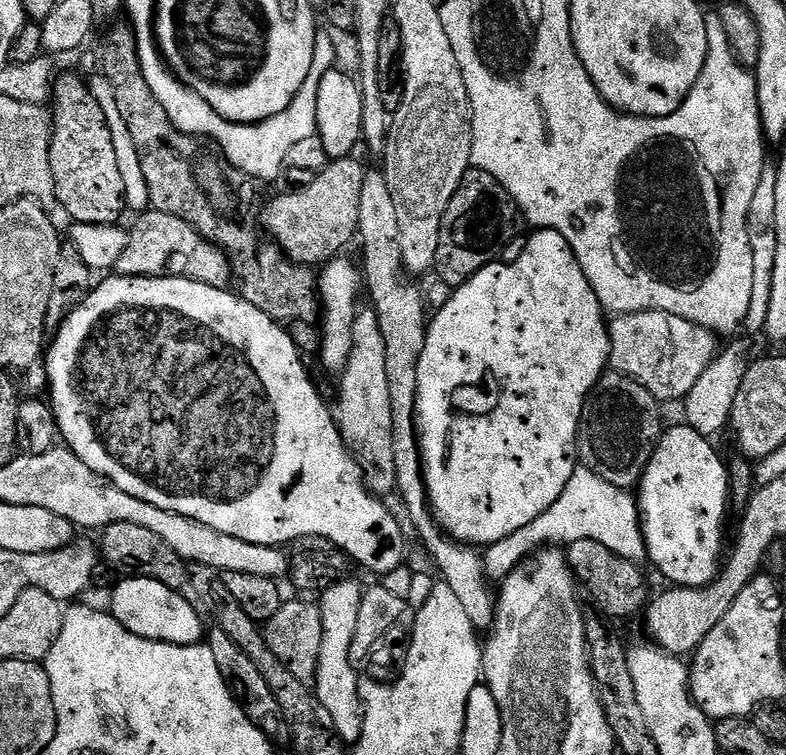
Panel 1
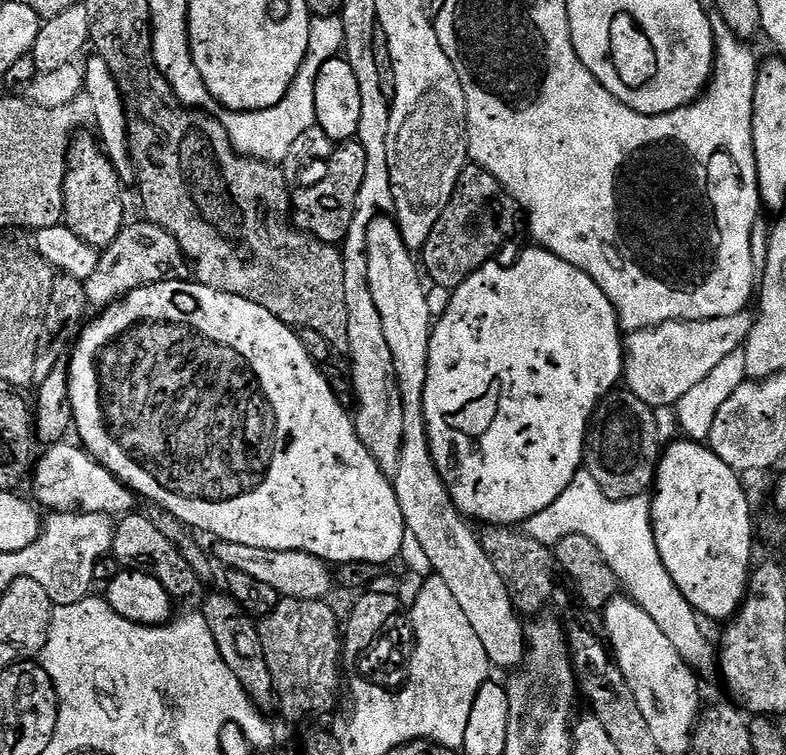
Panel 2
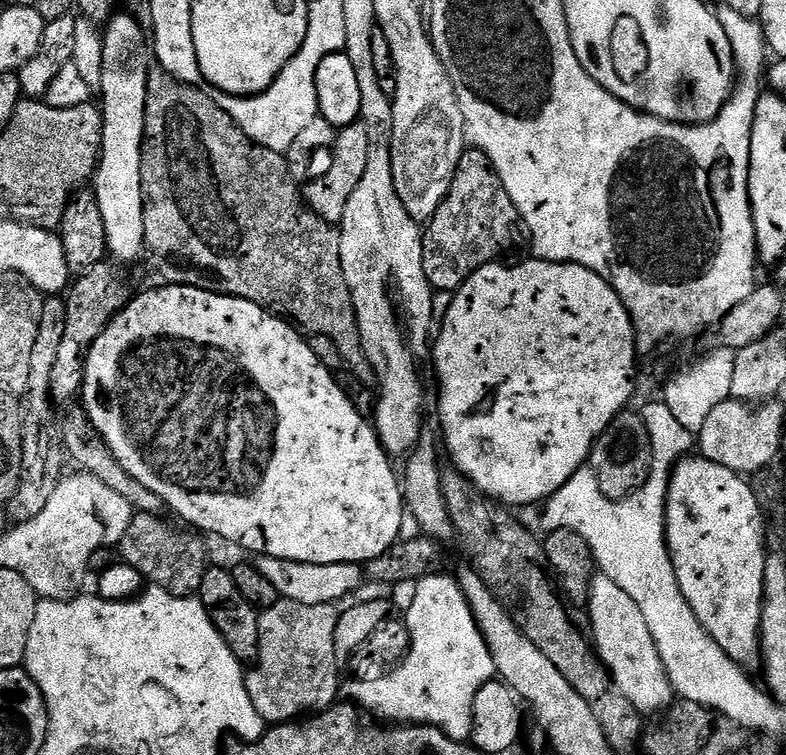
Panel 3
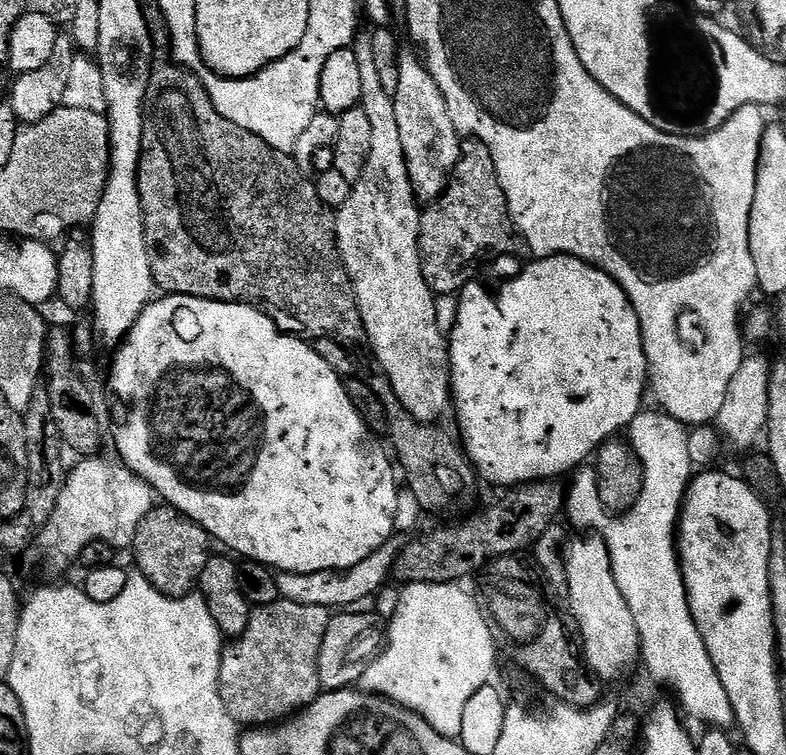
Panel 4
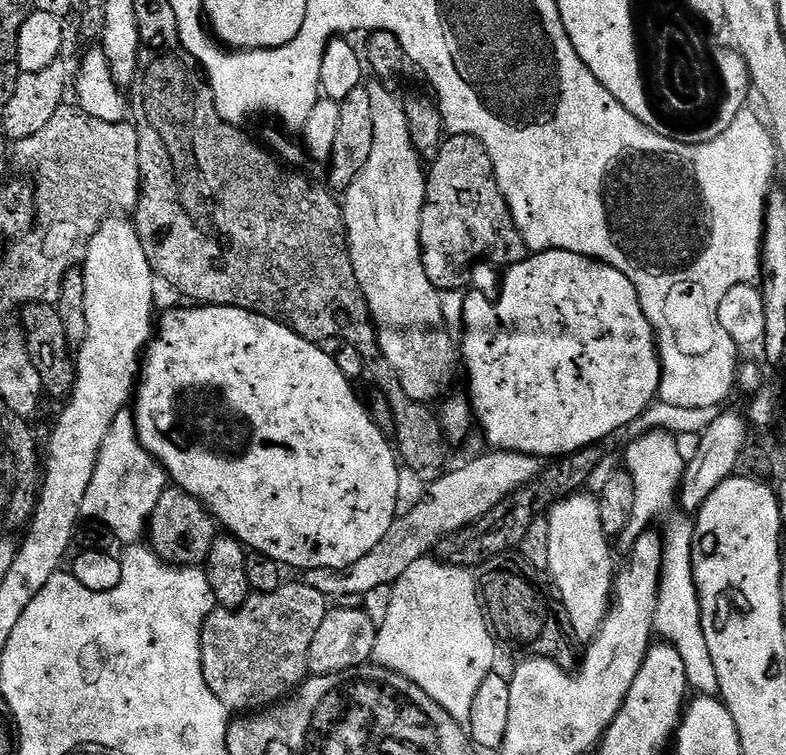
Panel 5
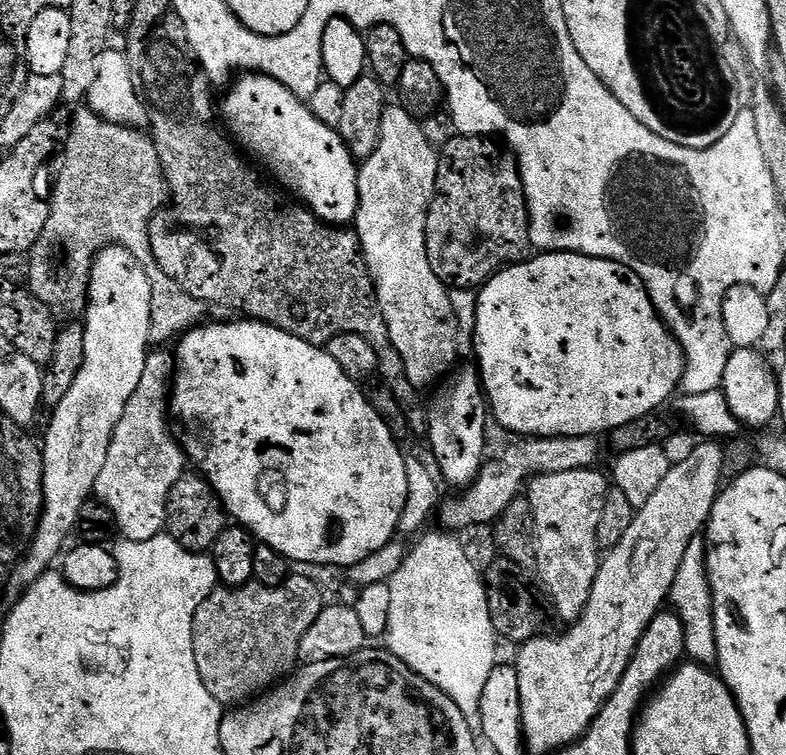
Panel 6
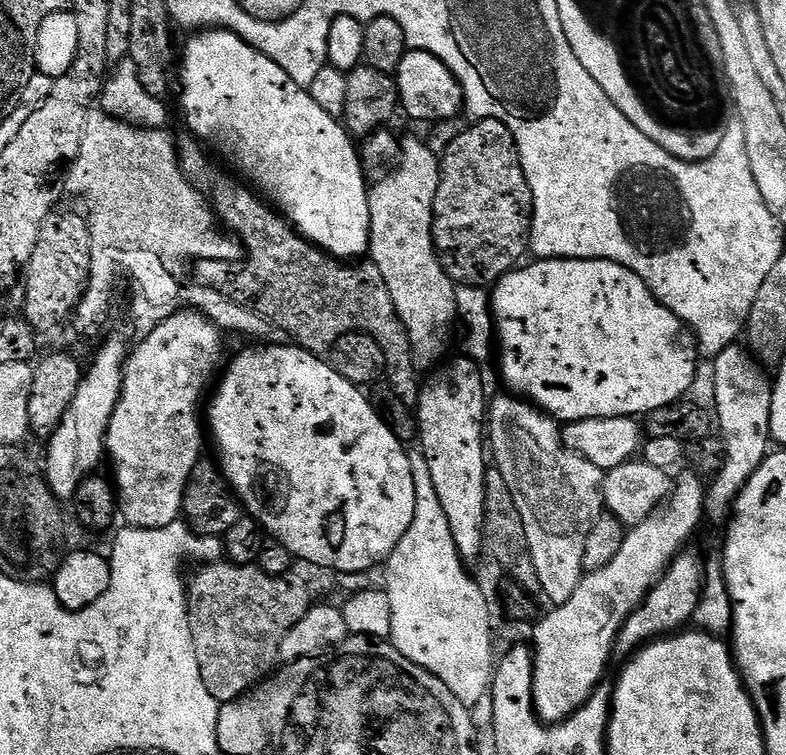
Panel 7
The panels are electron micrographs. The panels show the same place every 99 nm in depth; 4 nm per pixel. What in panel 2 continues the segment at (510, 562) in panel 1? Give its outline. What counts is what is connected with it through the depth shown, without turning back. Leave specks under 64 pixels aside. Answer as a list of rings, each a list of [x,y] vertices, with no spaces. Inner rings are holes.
[[[581,470],[570,482],[570,486],[566,486],[566,490],[562,490],[562,494],[558,498],[554,498],[554,502],[550,502],[550,506],[546,506],[546,510],[542,510],[537,516],[531,516],[529,520],[524,521],[522,530],[530,538],[549,546],[555,546],[560,539],[572,534],[585,535],[586,538],[590,538],[619,580],[619,587],[634,603],[642,606],[642,610],[646,610],[646,614],[650,614],[650,618],[654,618],[654,622],[658,622],[658,630],[662,630],[662,634],[666,634],[666,638],[670,638],[670,646],[674,646],[674,650],[684,659],[688,667],[693,670],[708,668],[711,664],[713,667],[714,644],[712,648],[711,642],[704,637],[704,632],[700,629],[701,617],[696,609],[690,606],[690,602],[686,602],[682,590],[678,590],[674,578],[670,578],[670,574],[658,554],[658,546],[652,529],[652,505],[647,495],[635,496],[629,500],[612,500],[601,492],[598,482],[594,482],[594,478],[589,472]]]

